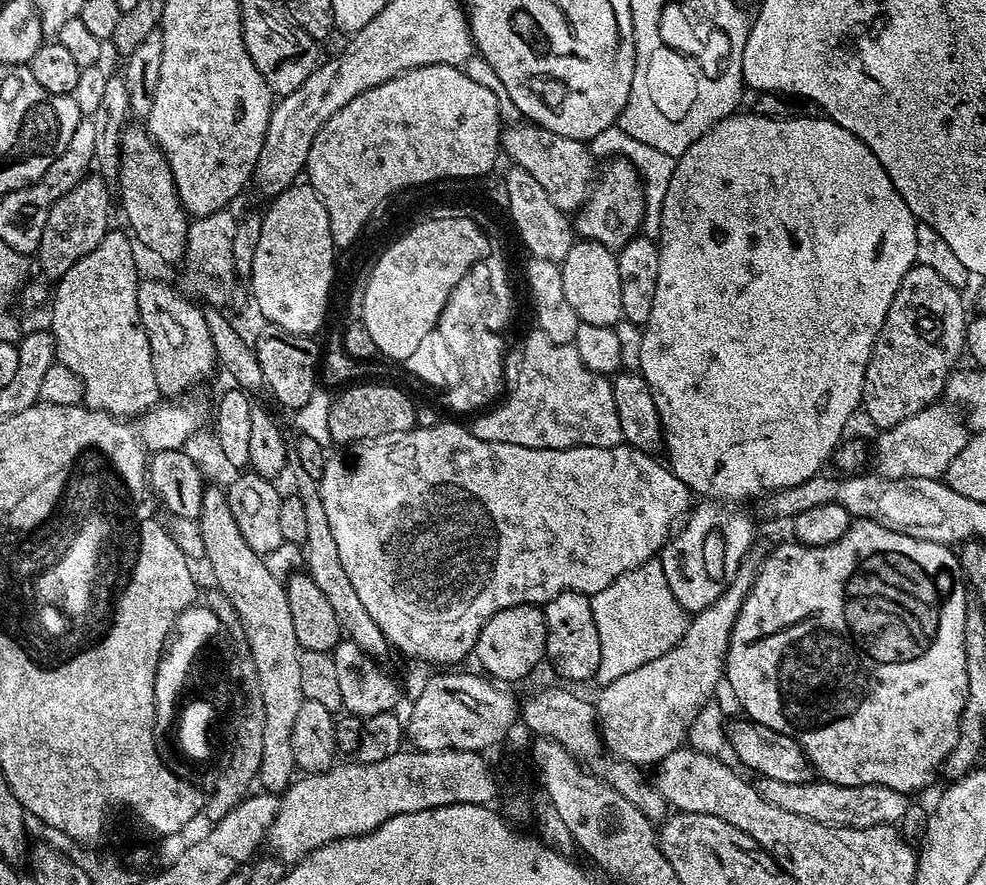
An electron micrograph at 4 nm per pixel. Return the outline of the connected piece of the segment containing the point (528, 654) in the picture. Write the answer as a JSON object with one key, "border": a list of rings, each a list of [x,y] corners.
{"border":[[[519,604],[506,610],[498,610],[486,626],[482,626],[482,634],[478,634],[478,642],[474,649],[474,660],[477,660],[483,671],[493,681],[520,680],[528,676],[540,660],[546,656],[546,618],[543,607],[535,604]]]}

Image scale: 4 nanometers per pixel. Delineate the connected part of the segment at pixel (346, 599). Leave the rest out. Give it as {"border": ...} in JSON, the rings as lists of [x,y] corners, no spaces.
{"border":[[[301,475],[298,495],[302,506],[306,506],[306,542],[302,545],[302,564],[306,575],[314,582],[318,582],[318,590],[326,594],[334,610],[334,618],[338,618],[340,631],[349,640],[367,652],[373,658],[380,658],[386,649],[386,641],[381,636],[378,626],[370,614],[362,607],[350,578],[346,578],[346,569],[342,567],[342,557],[338,555],[338,545],[334,542],[334,533],[330,531],[330,521],[326,519],[326,506],[322,506],[322,498],[317,481],[311,480],[306,475]]]}

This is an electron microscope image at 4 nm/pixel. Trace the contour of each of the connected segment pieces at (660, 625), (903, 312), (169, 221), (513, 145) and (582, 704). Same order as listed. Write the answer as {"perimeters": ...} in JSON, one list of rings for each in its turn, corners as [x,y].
{"perimeters":[[[[653,558],[647,564],[622,574],[606,590],[591,597],[594,610],[594,626],[598,626],[598,642],[602,646],[602,658],[598,662],[595,679],[601,685],[662,658],[684,636],[689,617],[674,598],[670,582],[662,570],[659,559]]],[[[919,263],[913,264],[906,278],[902,278],[902,286],[898,286],[898,294],[894,294],[894,302],[890,302],[886,322],[882,322],[882,330],[872,347],[862,386],[862,410],[877,429],[898,426],[898,422],[906,422],[906,418],[924,408],[931,408],[943,397],[948,377],[957,367],[956,359],[960,352],[962,356],[965,351],[966,315],[964,300],[960,295],[961,289],[946,282],[937,271]]],[[[127,129],[120,141],[120,200],[135,241],[166,262],[181,261],[189,219],[177,198],[173,174],[147,131]]],[[[531,122],[513,123],[502,132],[503,155],[508,155],[515,167],[526,170],[538,182],[538,186],[550,194],[550,202],[554,202],[554,206],[565,214],[575,213],[579,209],[593,183],[594,172],[592,176],[592,158],[588,148],[585,141],[554,134]]],[[[544,688],[519,705],[519,719],[526,727],[533,728],[536,734],[557,740],[572,755],[572,759],[581,765],[589,766],[588,764],[594,763],[600,755],[605,755],[606,749],[591,699],[583,700],[564,688]]]]}

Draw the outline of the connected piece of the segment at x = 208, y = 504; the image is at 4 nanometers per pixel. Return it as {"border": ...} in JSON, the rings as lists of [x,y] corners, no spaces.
{"border":[[[205,487],[202,498],[202,510],[198,521],[200,527],[200,540],[204,543],[204,552],[208,555],[208,564],[212,567],[212,576],[215,587],[220,589],[226,598],[230,598],[230,606],[238,614],[244,631],[243,643],[248,643],[250,663],[258,674],[258,686],[262,690],[262,702],[264,703],[264,721],[262,722],[262,766],[258,773],[260,788],[273,794],[287,792],[288,785],[297,775],[296,759],[294,758],[294,746],[292,735],[294,734],[294,721],[298,719],[298,710],[302,710],[302,702],[305,700],[302,694],[302,677],[298,658],[301,654],[298,638],[294,638],[294,618],[290,618],[290,602],[288,601],[288,589],[282,583],[281,577],[270,574],[264,557],[258,555],[250,546],[246,546],[246,538],[238,531],[234,523],[234,514],[230,514],[228,498],[223,487]]]}

